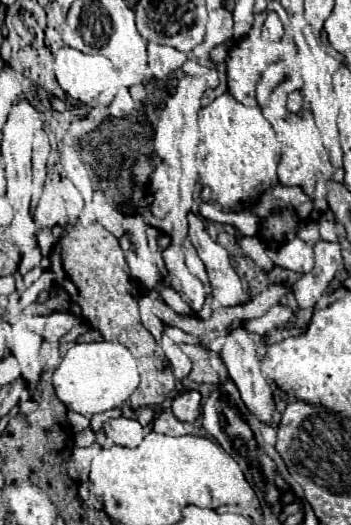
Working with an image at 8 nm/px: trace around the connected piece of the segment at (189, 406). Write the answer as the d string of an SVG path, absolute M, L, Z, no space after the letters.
M187 392L179 398L175 398L171 412L181 422L199 424L199 420L201 420L201 396L199 396L199 392Z

